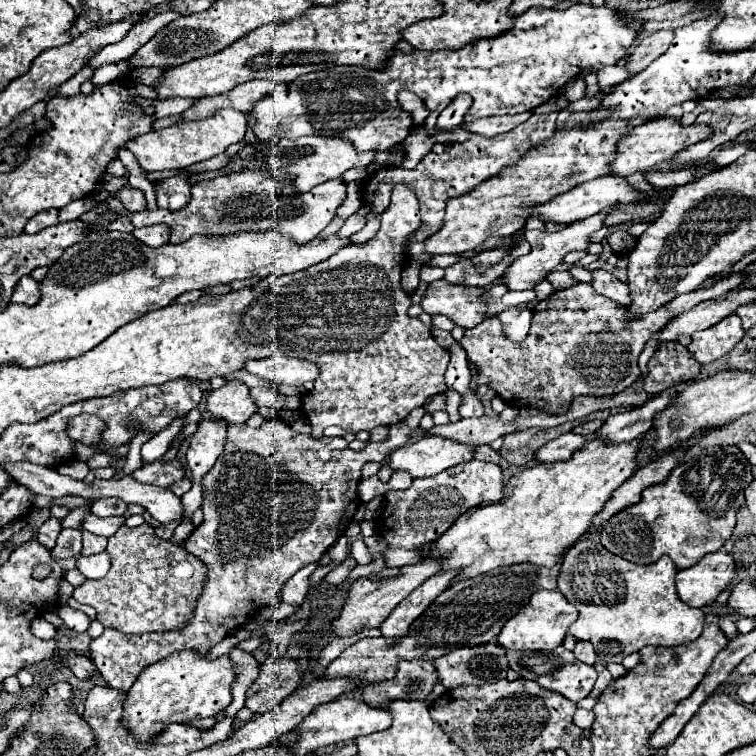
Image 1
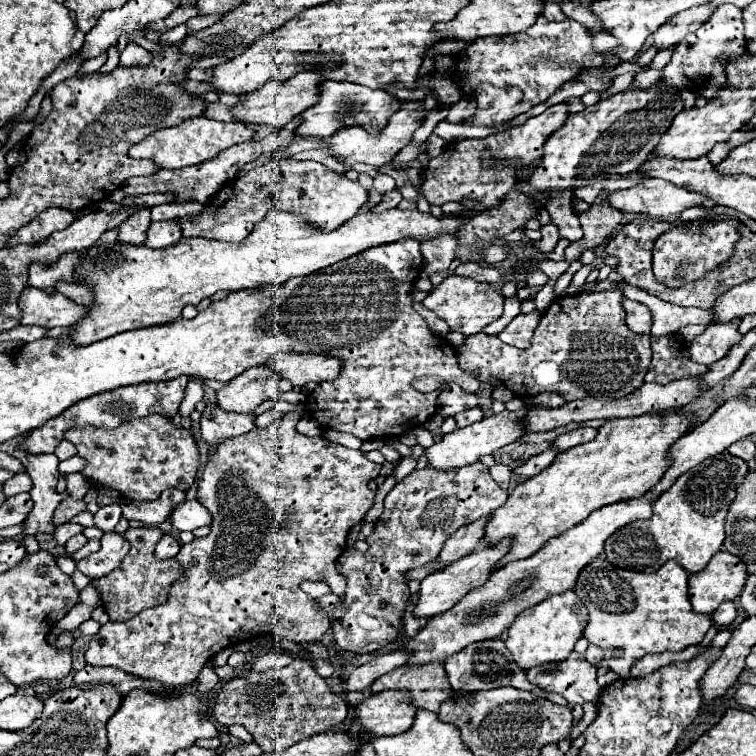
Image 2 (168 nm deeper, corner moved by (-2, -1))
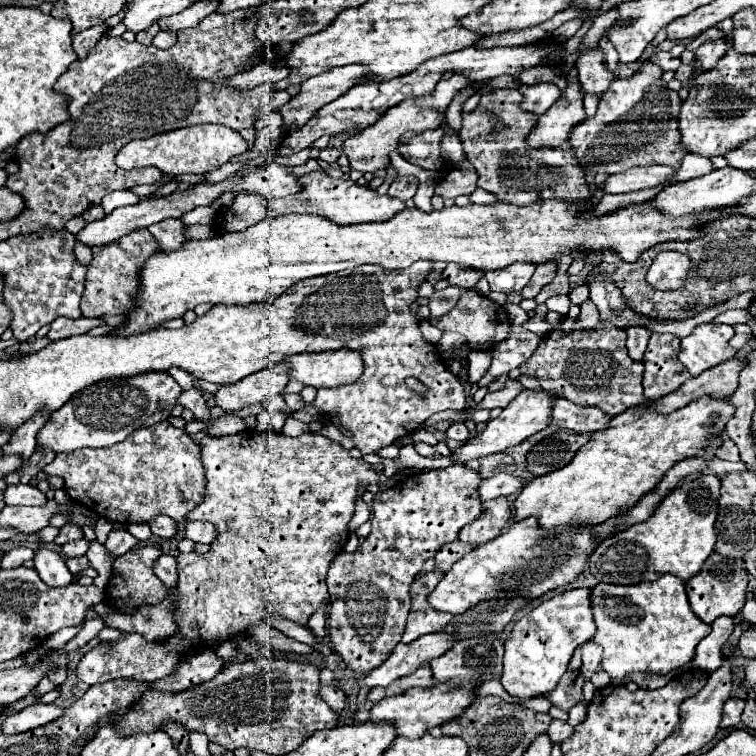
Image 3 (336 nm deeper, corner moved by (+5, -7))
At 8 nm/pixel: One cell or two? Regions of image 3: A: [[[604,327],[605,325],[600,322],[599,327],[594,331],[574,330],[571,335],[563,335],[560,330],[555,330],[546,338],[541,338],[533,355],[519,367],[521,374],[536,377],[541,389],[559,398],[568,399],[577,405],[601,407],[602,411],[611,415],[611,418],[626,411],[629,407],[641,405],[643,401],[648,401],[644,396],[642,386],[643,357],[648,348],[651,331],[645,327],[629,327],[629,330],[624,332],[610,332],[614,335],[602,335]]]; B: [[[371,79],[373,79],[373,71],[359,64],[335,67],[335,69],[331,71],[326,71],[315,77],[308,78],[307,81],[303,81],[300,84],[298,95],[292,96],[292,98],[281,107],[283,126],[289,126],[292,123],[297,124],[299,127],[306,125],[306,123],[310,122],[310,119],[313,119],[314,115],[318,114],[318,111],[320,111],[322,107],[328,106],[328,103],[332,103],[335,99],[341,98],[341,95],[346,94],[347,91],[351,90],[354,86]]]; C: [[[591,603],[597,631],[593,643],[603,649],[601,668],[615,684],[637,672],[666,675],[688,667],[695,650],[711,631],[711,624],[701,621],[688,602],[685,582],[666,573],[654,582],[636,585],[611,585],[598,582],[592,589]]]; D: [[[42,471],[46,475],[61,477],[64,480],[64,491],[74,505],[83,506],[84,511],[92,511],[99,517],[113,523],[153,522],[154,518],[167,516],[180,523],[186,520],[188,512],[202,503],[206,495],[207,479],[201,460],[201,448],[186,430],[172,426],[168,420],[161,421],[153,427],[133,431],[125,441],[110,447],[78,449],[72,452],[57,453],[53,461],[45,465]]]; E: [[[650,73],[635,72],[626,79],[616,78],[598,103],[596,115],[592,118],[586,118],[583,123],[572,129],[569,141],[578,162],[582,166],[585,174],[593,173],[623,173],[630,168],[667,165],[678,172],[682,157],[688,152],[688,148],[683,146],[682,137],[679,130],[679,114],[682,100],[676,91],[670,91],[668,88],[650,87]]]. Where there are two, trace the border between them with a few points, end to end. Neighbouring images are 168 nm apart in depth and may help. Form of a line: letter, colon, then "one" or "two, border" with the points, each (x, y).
A: two, border (624, 332), (626, 336), (626, 353), (634, 361), (642, 362)
B: one
C: one
D: one
E: one

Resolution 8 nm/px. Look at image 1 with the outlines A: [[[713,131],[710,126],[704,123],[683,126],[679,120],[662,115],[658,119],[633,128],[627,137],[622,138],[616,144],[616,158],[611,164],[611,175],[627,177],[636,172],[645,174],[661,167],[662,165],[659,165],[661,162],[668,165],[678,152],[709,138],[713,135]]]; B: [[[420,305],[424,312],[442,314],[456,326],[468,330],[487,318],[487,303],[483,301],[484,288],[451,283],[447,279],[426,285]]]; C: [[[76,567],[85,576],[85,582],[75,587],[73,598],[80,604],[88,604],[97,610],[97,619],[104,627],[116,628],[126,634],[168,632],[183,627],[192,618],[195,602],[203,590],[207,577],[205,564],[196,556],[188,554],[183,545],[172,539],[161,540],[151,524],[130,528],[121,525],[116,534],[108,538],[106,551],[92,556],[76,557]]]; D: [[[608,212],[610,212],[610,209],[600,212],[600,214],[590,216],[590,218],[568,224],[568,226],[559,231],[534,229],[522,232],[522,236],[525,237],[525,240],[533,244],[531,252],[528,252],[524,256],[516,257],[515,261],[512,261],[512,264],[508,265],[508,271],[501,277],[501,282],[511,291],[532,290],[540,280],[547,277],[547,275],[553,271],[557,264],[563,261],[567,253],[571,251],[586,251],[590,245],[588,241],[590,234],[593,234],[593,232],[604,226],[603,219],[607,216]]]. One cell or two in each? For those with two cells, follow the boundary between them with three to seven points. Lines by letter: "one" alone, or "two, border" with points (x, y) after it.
A: one
B: one
C: two, border (106, 551), (110, 559), (109, 569), (106, 574), (100, 578), (86, 579)
D: one

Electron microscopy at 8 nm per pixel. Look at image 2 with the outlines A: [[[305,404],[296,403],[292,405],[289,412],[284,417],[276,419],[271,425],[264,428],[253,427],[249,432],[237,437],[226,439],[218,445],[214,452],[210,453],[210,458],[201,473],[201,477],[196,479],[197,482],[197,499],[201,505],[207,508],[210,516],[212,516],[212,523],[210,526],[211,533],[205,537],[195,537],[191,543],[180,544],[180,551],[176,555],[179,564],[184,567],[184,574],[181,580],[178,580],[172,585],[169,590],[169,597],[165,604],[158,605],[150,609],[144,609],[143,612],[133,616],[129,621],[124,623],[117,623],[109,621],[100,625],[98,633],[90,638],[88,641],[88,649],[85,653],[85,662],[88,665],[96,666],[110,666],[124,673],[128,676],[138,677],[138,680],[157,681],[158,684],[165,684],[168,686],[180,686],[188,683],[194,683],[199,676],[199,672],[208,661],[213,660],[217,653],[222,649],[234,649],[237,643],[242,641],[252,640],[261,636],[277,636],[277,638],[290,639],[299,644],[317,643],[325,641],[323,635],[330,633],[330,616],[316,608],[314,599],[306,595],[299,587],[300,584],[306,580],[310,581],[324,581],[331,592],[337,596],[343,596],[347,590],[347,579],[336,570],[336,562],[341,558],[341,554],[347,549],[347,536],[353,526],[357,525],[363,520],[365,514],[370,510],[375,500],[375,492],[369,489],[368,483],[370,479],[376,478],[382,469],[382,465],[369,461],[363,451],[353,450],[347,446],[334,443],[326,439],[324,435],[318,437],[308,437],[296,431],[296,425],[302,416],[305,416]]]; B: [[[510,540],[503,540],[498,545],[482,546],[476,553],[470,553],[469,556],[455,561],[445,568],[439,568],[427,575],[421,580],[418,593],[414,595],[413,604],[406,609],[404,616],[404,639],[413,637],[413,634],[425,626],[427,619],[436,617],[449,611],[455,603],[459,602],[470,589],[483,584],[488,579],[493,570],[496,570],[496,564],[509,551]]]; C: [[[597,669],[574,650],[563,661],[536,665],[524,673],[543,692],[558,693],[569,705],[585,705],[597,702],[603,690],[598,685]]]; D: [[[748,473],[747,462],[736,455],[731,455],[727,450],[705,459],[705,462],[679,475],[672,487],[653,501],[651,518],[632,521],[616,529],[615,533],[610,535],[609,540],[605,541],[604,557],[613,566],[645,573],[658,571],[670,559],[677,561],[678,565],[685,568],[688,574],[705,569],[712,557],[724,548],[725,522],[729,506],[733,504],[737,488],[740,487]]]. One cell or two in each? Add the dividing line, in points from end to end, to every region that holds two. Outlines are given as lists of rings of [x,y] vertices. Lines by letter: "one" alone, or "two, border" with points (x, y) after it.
A: one
B: two, border (417, 593), (412, 613), (419, 619), (426, 619)
C: one
D: one

